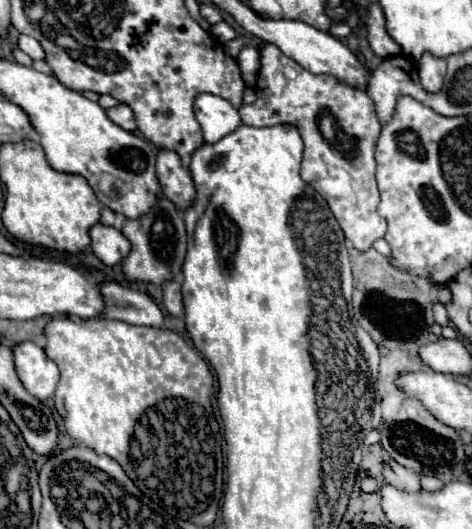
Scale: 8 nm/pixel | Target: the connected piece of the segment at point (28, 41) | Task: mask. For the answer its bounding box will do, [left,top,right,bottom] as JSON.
[18,34,44,60]

